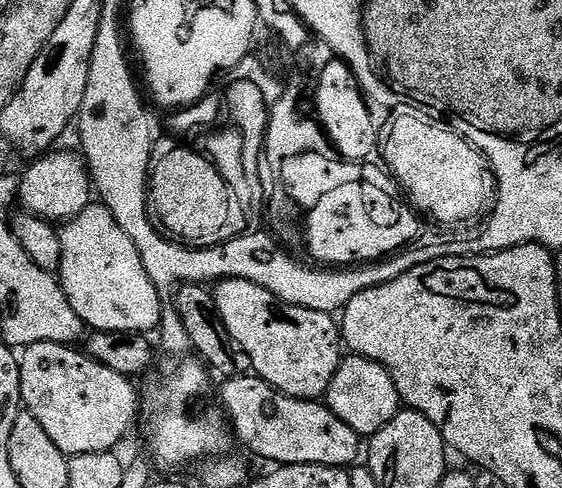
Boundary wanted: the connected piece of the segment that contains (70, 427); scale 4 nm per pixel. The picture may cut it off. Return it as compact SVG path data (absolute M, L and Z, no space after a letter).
M39 342L32 344L20 353L21 381L23 382L23 398L21 403L24 411L29 412L47 430L47 435L64 456L75 454L95 454L96 452L111 452L117 443L133 428L133 423L139 416L139 388L134 381L123 374L115 374L98 360L93 360L84 351L68 344L55 342Z

